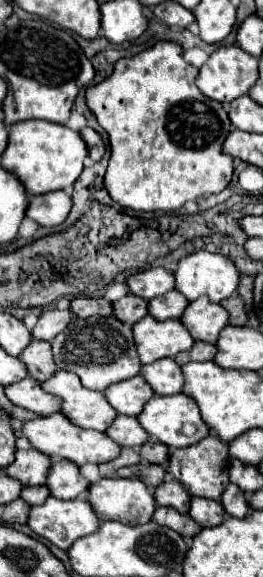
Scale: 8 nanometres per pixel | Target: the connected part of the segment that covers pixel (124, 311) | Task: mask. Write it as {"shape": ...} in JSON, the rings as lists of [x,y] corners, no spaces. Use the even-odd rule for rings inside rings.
{"shape":[[[126,295],[126,297],[118,299],[118,301],[114,301],[112,305],[114,305],[114,317],[120,319],[122,323],[126,323],[126,325],[134,325],[142,317],[148,315],[146,301],[144,299],[138,299],[134,295]]]}

